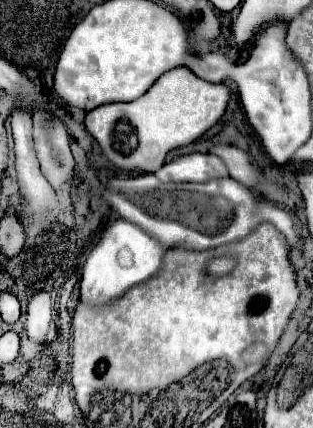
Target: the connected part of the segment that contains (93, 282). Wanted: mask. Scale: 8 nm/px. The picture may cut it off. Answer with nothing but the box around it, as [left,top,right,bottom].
[80,220,166,306]

